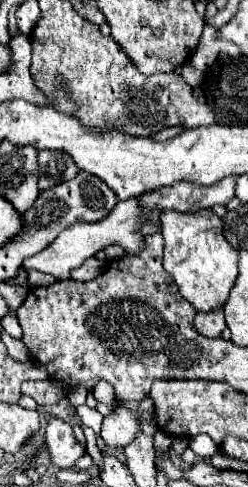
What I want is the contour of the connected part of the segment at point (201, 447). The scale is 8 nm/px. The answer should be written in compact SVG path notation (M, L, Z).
M201 434L201 436L193 436L189 440L189 448L201 456L201 458L207 458L207 456L213 456L217 452L217 444L207 436L207 434Z

